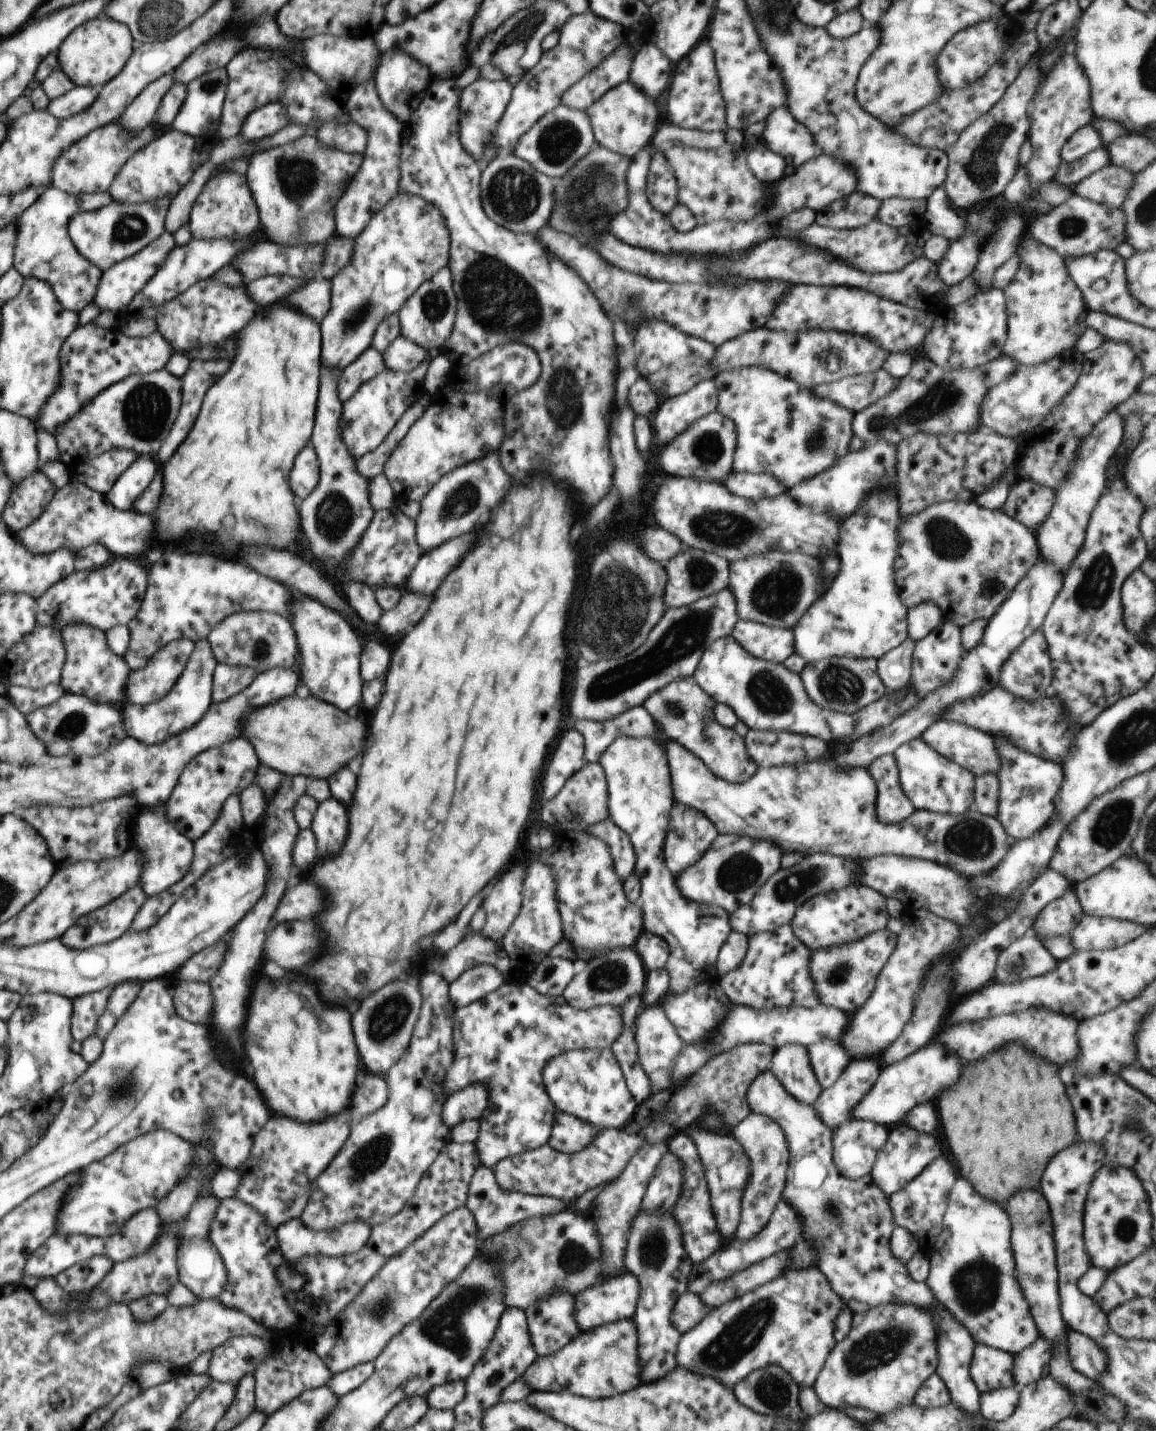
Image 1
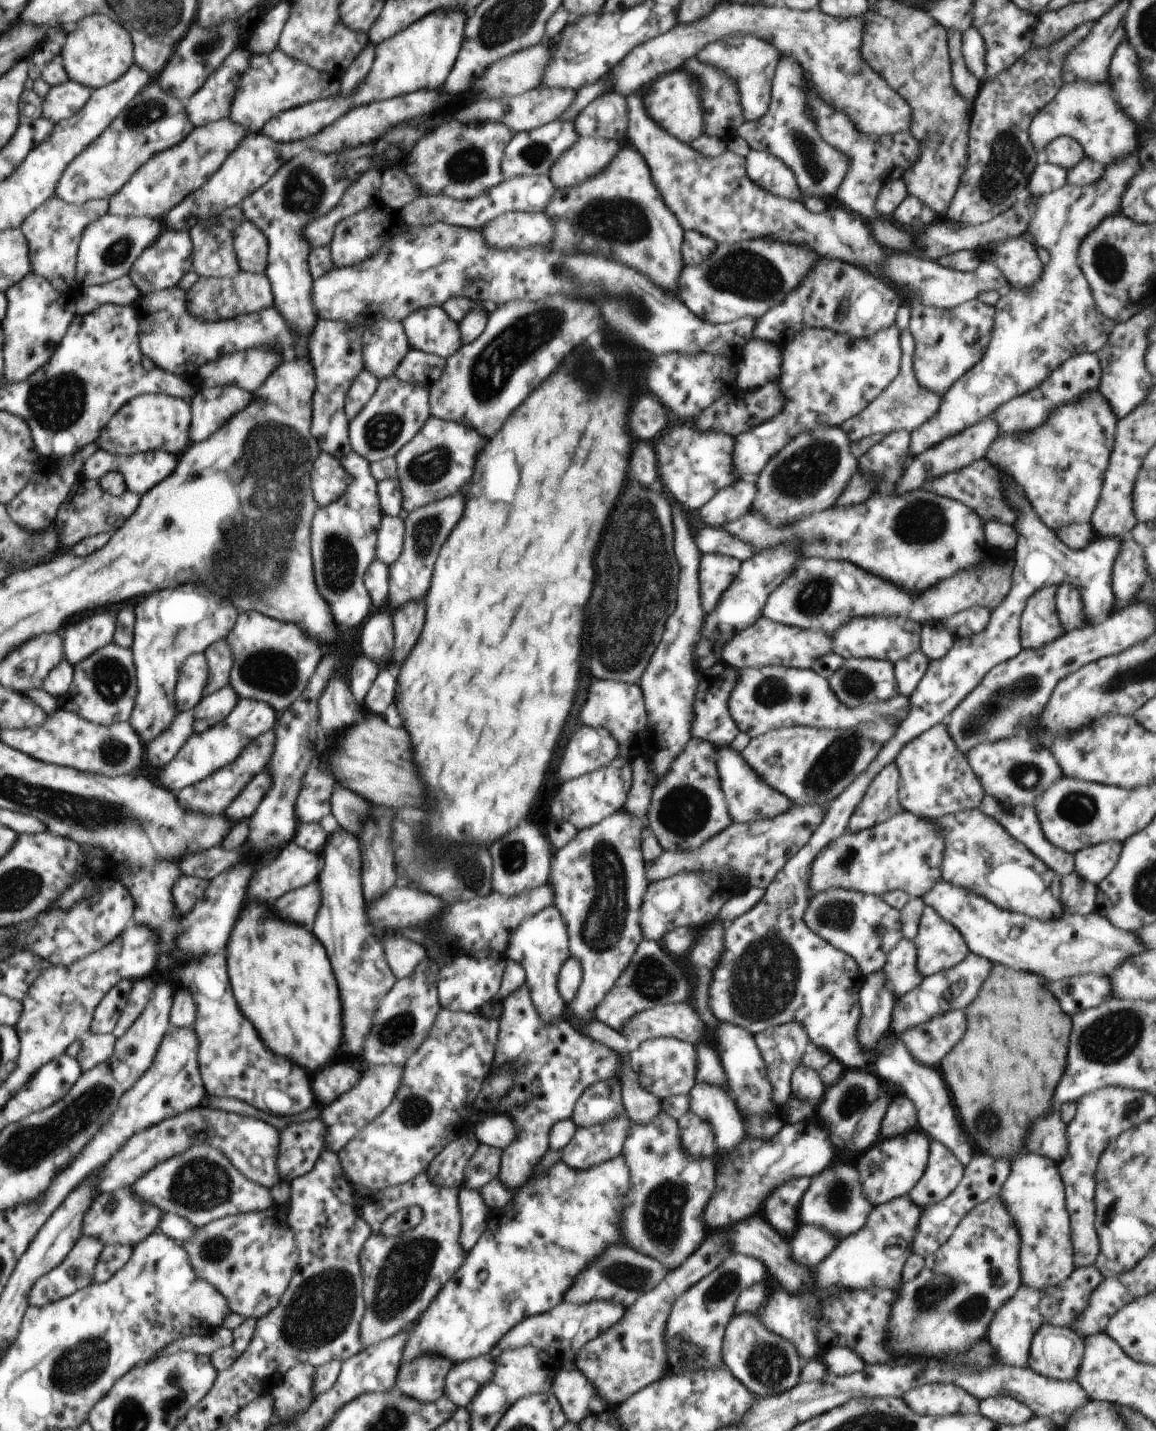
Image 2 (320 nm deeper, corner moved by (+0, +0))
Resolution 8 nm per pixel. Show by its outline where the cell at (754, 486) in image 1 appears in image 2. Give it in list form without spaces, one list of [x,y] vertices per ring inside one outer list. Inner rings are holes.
[[[744,478],[733,485],[719,490],[701,509],[700,516],[706,526],[722,528],[725,524],[747,515],[750,510],[757,488],[754,478]]]

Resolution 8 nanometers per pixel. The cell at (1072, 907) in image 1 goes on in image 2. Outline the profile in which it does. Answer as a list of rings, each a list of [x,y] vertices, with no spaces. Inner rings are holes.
[[[1075,870],[1061,878],[1061,903],[1065,912],[1070,914],[1087,915],[1094,912],[1097,905],[1097,885],[1083,879]]]

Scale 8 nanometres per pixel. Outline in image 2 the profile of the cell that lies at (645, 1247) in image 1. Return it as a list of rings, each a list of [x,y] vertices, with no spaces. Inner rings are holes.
[[[659,1111],[647,1123],[630,1122],[629,1135],[621,1150],[631,1182],[621,1222],[626,1230],[626,1244],[658,1259],[671,1271],[678,1268],[707,1236],[703,1210],[714,1194],[714,1158],[688,1154],[681,1145],[678,1121],[666,1111]]]

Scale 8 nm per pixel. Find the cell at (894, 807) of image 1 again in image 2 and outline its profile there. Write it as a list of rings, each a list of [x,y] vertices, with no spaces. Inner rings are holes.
[[[895,762],[887,764],[878,771],[862,795],[862,800],[850,815],[847,824],[850,833],[857,833],[878,823],[886,822],[904,810],[898,796],[900,780]]]

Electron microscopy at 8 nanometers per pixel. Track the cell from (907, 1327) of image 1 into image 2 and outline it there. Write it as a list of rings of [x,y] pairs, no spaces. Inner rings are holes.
[[[998,1196],[988,1198],[964,1215],[950,1238],[925,1265],[914,1280],[902,1283],[898,1300],[889,1318],[890,1346],[904,1352],[916,1352],[915,1360],[939,1360],[950,1353],[963,1353],[970,1345],[984,1339],[996,1309],[1022,1284],[1019,1263],[1021,1234],[1013,1223],[1005,1202]]]

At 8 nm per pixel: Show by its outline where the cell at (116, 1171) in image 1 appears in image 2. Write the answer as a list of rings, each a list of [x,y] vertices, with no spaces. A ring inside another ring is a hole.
[[[206,1144],[192,1146],[183,1154],[157,1164],[130,1188],[138,1198],[158,1206],[163,1213],[186,1217],[194,1227],[206,1226],[228,1215],[264,1213],[275,1204],[268,1189],[250,1181],[222,1152]]]

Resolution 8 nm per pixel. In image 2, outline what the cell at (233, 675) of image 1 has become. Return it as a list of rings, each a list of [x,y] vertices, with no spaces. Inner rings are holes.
[[[230,685],[204,696],[191,712],[193,715],[193,733],[204,732],[224,721],[239,699]]]

